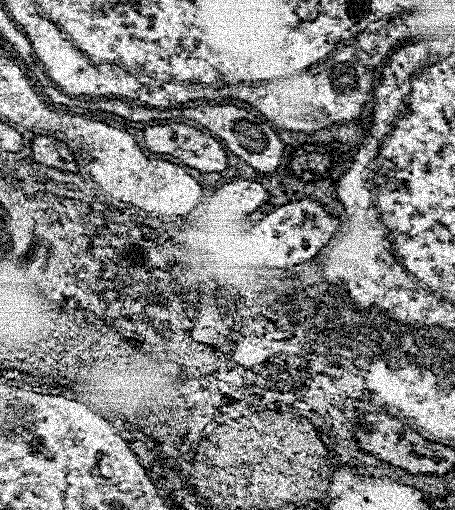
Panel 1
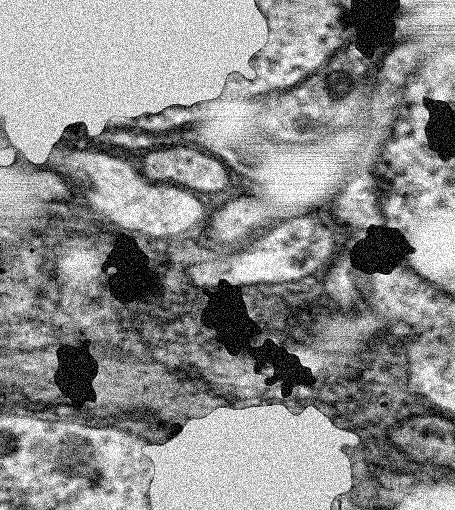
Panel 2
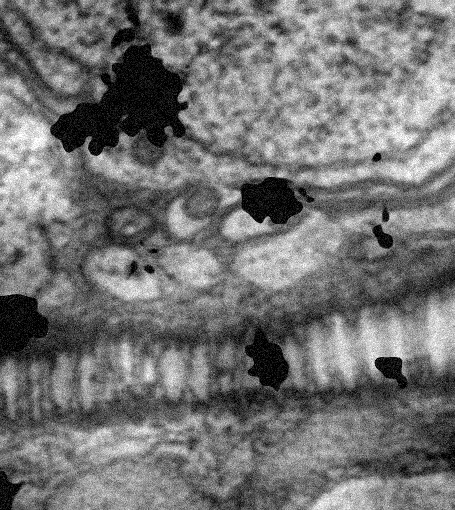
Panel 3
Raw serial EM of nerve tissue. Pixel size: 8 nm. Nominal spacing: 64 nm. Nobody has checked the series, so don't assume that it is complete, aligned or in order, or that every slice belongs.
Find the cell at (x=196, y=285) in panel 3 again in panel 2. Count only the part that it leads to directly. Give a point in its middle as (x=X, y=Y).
(x=230, y=222)

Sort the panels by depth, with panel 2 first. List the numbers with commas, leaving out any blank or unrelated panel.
2, 1, 3

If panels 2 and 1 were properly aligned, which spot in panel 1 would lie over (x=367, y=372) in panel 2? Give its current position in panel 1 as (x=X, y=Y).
(x=316, y=363)

